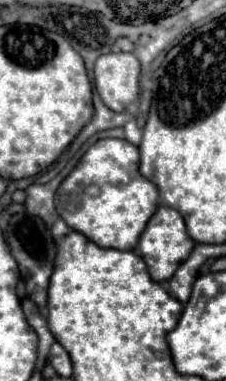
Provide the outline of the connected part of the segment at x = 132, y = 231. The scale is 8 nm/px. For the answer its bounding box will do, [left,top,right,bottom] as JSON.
[55,139,157,249]

